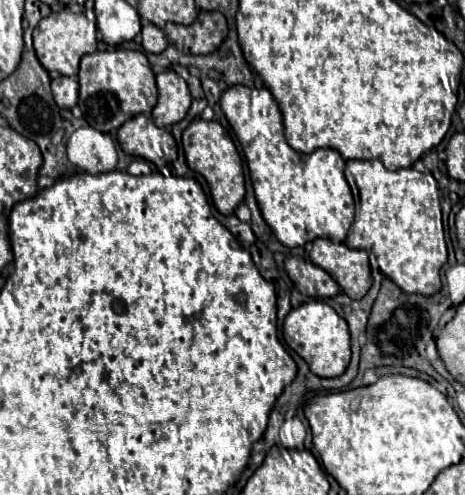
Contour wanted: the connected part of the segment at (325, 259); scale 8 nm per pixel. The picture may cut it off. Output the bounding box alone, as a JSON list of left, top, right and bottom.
[310,239,372,299]

